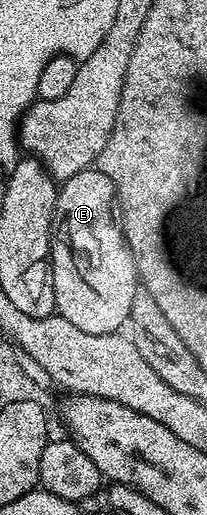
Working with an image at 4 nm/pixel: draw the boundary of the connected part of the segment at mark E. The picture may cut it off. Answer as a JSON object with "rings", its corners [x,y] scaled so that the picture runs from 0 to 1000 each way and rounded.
{"rings":[[[464,322],[406,326],[382,338],[290,351],[275,367],[266,441],[246,460],[246,518],[271,612],[382,633],[401,649],[565,649],[609,635],[633,610],[633,586],[652,586],[671,565],[662,511],[575,425],[565,363],[546,359],[536,346],[517,346],[517,338],[498,338]]]}

